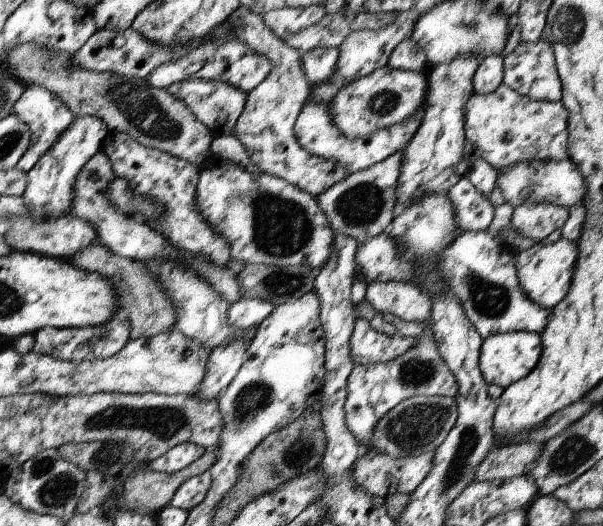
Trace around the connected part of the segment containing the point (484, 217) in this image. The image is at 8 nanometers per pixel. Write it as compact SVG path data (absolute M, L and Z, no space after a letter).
M464 177L446 194L454 210L454 222L459 232L487 231L494 217L494 207Z

